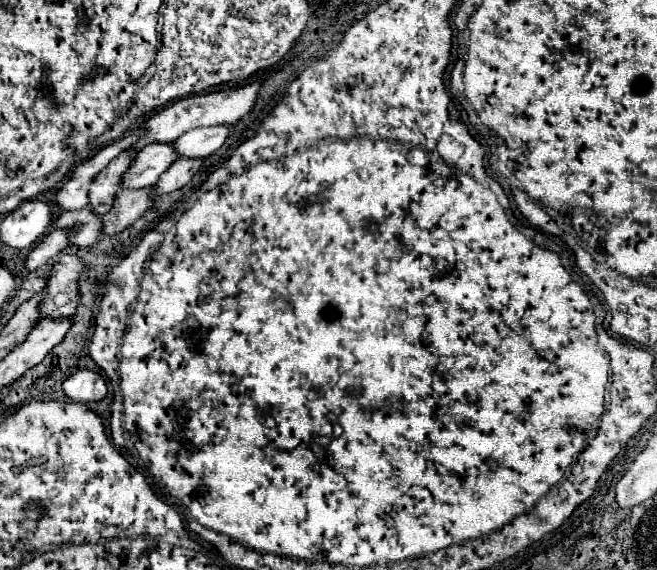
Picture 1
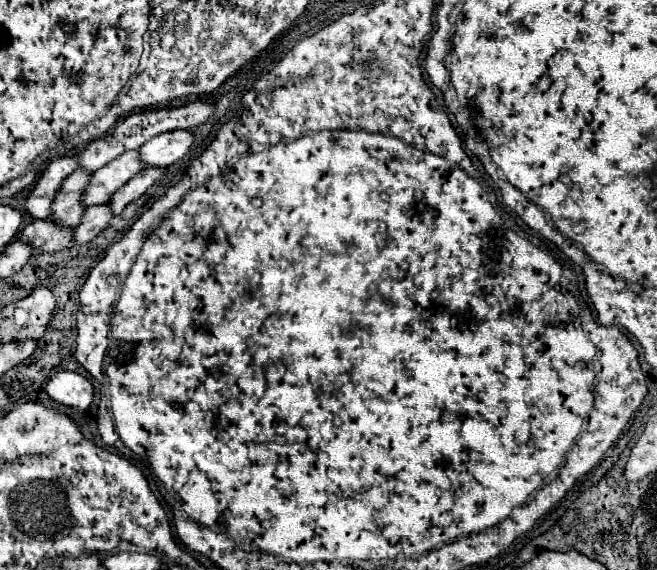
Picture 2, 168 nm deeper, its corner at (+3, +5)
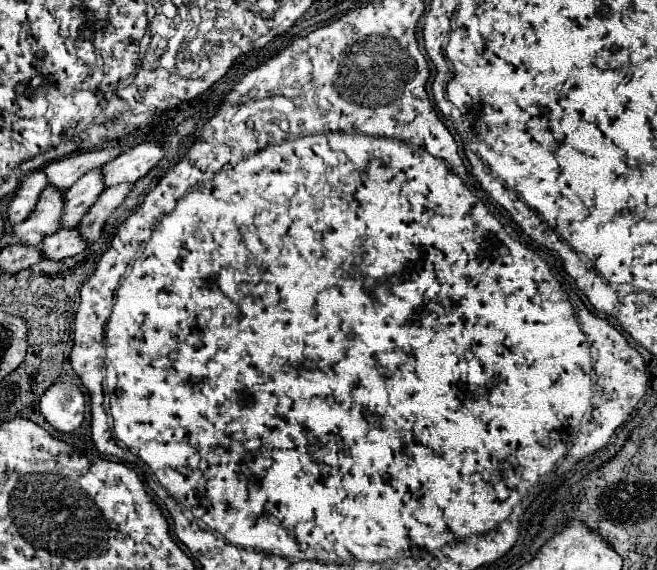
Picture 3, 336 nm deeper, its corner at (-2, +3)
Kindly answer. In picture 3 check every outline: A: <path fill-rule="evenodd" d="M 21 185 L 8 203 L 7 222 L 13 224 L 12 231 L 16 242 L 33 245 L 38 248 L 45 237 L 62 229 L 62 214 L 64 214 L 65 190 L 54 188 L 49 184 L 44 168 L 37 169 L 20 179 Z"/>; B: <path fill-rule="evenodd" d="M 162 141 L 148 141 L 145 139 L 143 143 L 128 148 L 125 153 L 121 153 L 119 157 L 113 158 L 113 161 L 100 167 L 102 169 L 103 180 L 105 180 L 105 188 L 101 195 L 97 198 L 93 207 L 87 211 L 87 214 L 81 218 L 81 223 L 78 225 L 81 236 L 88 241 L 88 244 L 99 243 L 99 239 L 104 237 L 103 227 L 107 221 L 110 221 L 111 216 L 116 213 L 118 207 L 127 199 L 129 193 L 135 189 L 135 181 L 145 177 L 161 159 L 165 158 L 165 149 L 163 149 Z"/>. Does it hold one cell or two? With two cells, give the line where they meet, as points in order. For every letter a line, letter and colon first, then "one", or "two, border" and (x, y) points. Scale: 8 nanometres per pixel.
A: two, border (49, 184), (37, 197), (34, 209), (23, 220), (13, 224)
B: two, border (134, 183), (126, 181), (105, 187)

